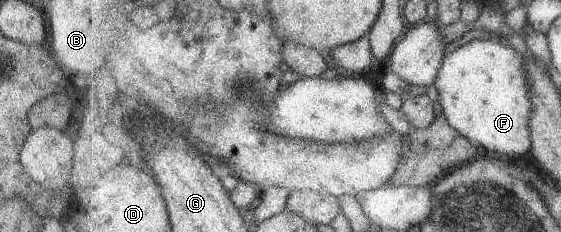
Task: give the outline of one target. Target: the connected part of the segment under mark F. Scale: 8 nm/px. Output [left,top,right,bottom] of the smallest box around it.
[434,40,534,158]

